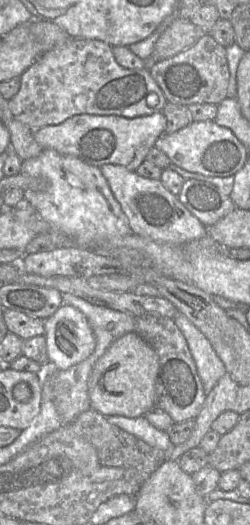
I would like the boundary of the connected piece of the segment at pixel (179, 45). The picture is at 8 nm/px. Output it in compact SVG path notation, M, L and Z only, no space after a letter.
M177 17L156 41L152 56L155 62L170 58L194 45L204 34L190 19Z

